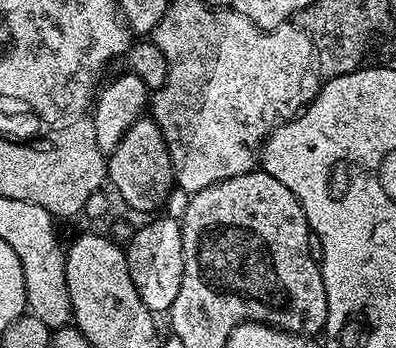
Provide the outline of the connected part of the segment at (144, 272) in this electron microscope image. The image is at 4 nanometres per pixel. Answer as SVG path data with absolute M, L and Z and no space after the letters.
M167 214L160 215L152 218L157 220L152 220L149 224L140 224L135 229L132 240L126 245L128 269L134 290L138 290L138 298L142 298L144 305L154 314L167 313L174 298L178 298L178 286L182 286L184 269L180 220Z

